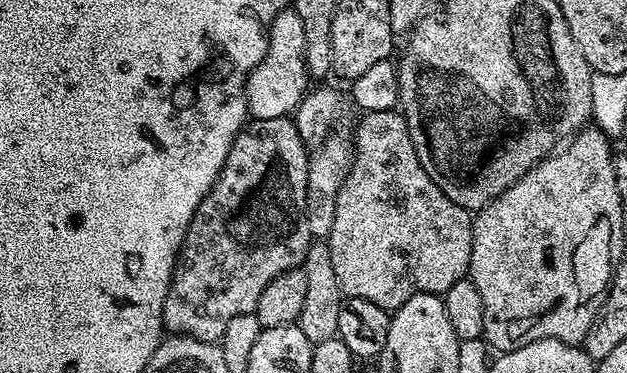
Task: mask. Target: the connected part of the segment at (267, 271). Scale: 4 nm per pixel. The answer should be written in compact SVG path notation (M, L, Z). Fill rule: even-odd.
M290 116L265 119L264 121L252 120L242 133L235 136L235 142L231 144L231 150L225 159L223 169L219 172L219 177L213 183L211 190L205 195L203 202L197 207L191 220L191 226L187 229L187 238L183 241L181 264L176 268L171 290L165 299L165 311L163 312L163 324L172 334L196 337L202 341L218 342L222 338L225 327L229 327L229 319L237 319L237 315L254 313L257 303L261 299L261 291L265 291L265 287L269 287L269 283L273 283L273 279L277 279L277 275L302 266L313 240L309 231L309 223L305 219L308 160L308 146L301 139L294 120Z

